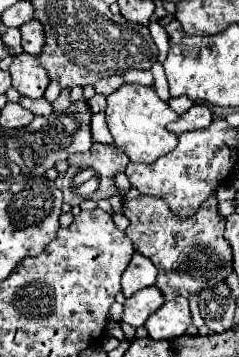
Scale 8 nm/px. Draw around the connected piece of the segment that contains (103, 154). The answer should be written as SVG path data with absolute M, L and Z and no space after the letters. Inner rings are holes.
M100 143L92 145L90 153L72 155L68 159L68 171L64 175L58 175L56 187L64 193L64 201L70 205L80 205L84 199L108 199L116 193L116 187L112 183L112 175L116 169L124 171L128 159L124 159L124 153L116 147L106 147ZM122 155L122 163L120 157ZM88 181L94 181L96 189L82 193L80 187Z

